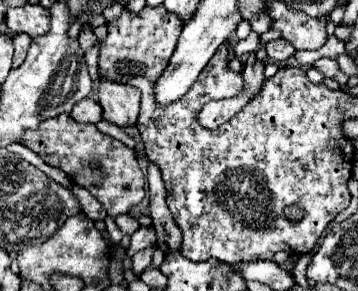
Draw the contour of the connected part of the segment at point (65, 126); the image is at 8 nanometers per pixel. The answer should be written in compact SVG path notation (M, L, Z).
M60 114L44 120L44 124L40 124L36 130L26 130L20 144L36 152L48 166L62 170L74 184L86 188L112 218L132 210L146 194L144 174L134 150L98 132L94 124L78 124L70 114Z

